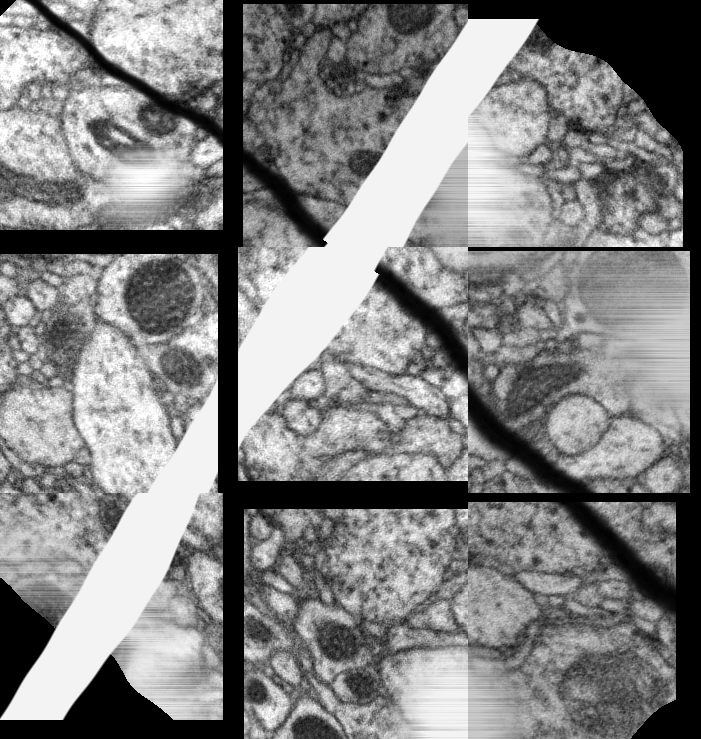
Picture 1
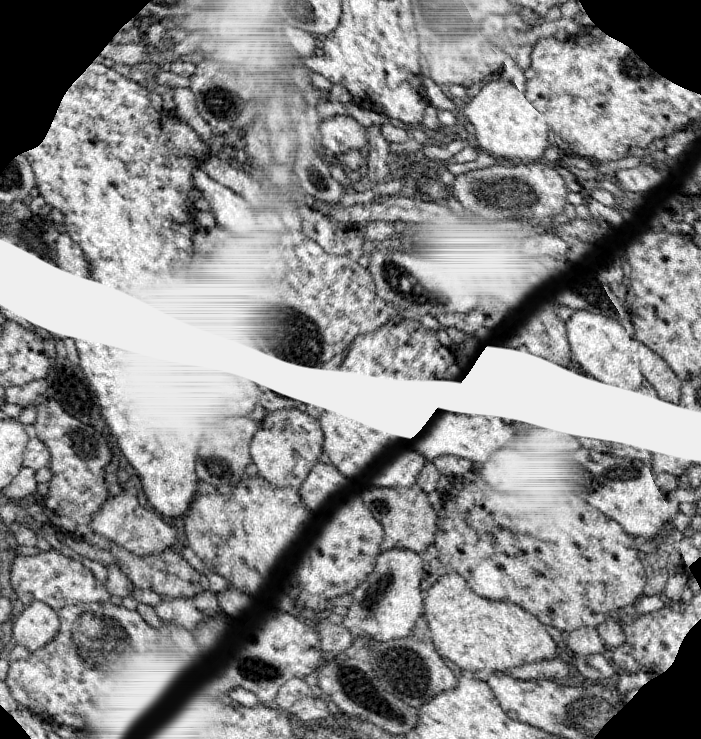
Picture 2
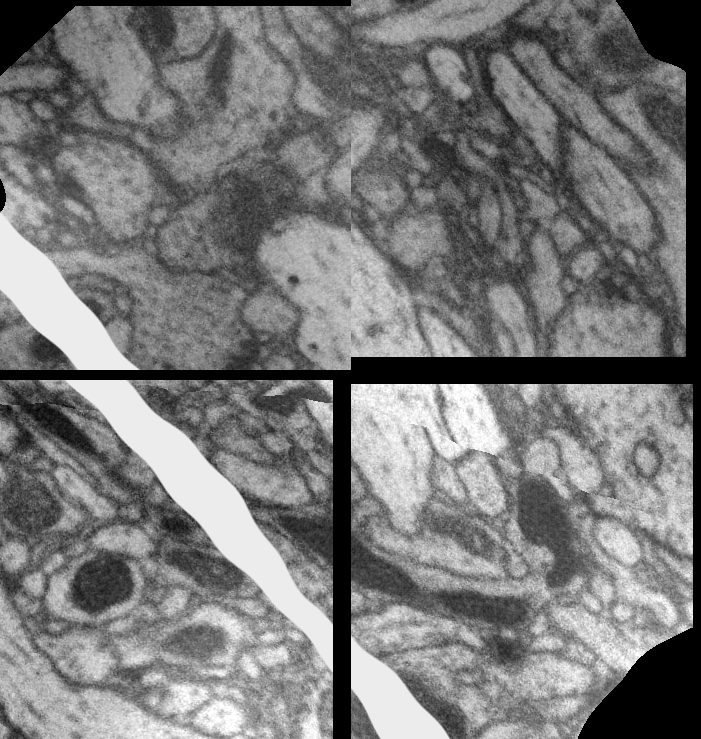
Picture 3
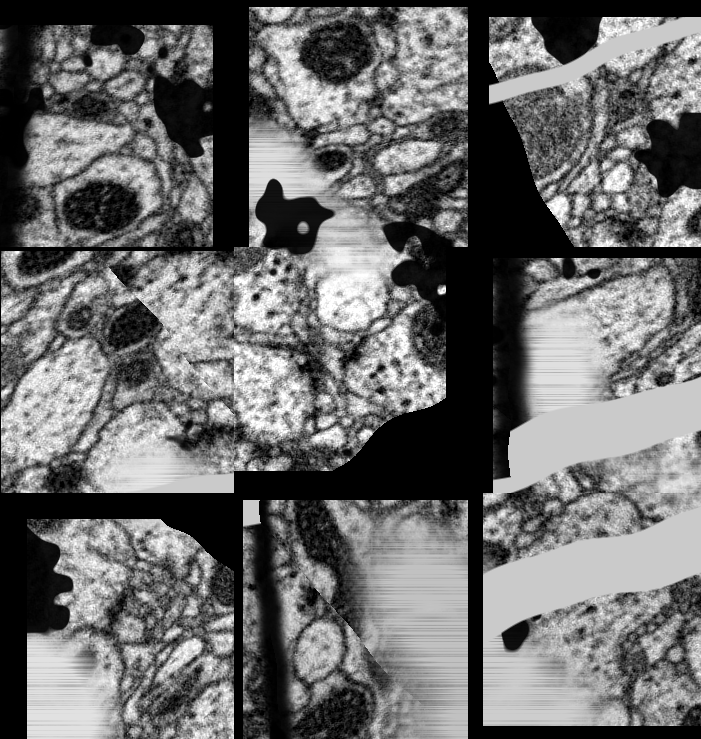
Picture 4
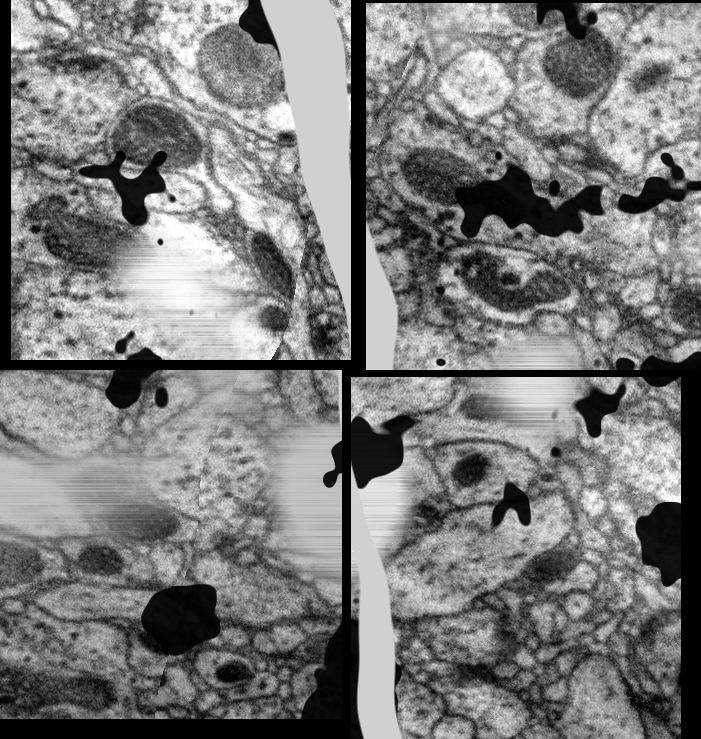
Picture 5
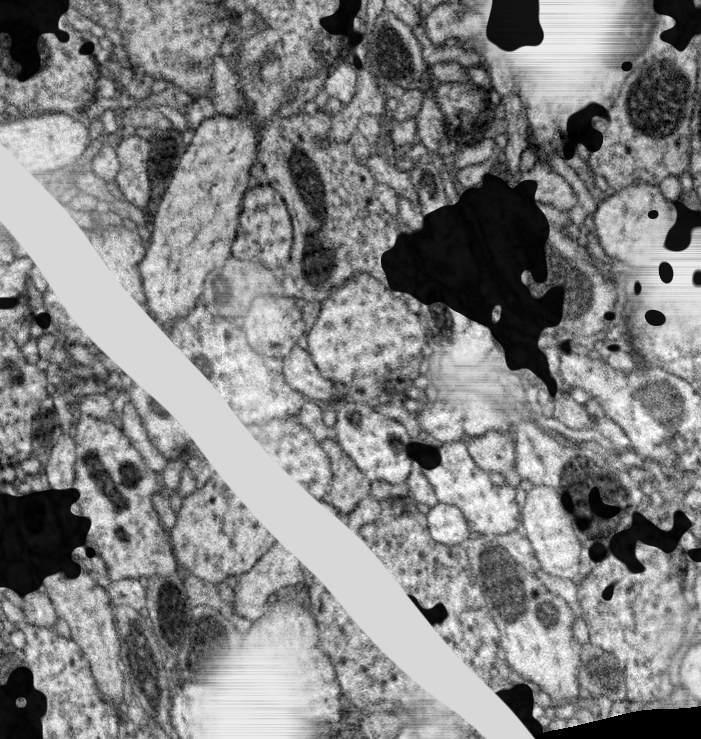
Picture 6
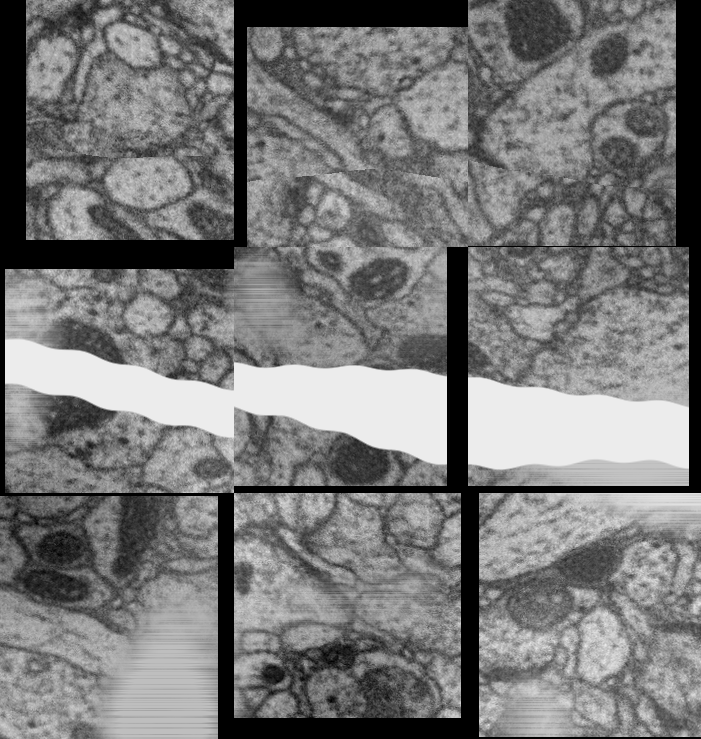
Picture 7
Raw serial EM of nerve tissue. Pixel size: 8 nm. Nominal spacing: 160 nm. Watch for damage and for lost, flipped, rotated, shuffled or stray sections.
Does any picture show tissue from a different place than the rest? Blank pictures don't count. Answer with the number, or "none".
3

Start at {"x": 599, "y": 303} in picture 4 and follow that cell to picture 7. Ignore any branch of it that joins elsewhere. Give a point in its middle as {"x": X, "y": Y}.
{"x": 317, "y": 347}

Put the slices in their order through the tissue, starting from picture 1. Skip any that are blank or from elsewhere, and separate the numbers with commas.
1, 4, 5, 6, 2, 7

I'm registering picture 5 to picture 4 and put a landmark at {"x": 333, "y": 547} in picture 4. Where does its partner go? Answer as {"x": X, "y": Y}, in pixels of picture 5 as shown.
{"x": 263, "y": 213}

